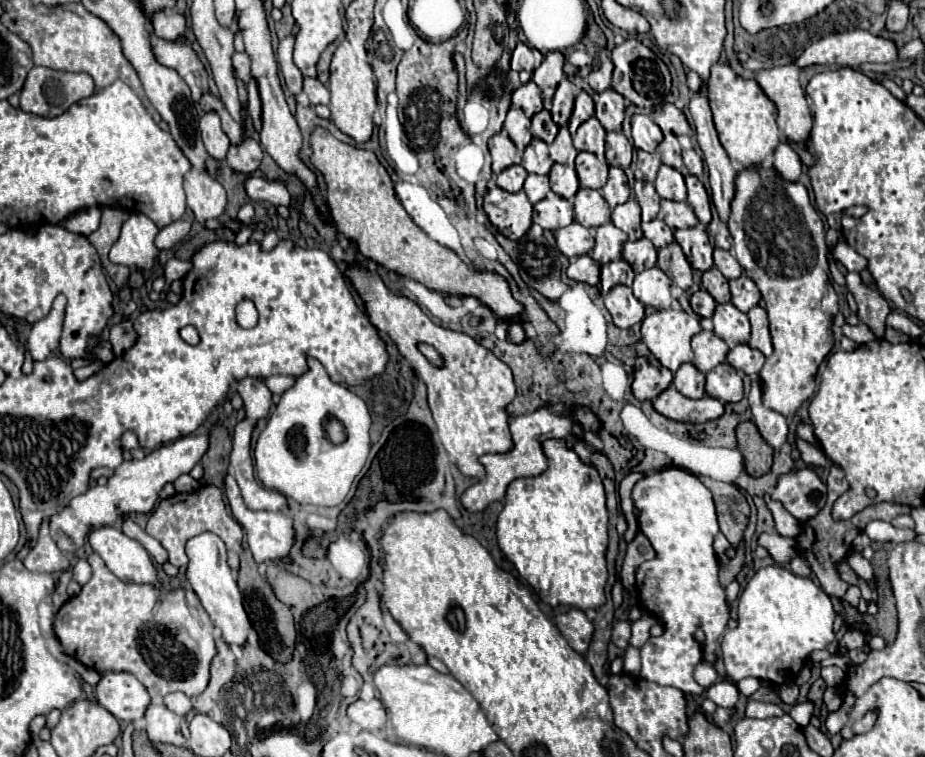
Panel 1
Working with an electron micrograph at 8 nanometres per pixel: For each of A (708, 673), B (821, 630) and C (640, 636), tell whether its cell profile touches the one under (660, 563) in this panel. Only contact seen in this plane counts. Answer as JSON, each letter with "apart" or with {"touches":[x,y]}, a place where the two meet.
{"A":{"touches":[695,669]},"B":{"touches":[719,643]},"C":{"touches":[651,615]}}

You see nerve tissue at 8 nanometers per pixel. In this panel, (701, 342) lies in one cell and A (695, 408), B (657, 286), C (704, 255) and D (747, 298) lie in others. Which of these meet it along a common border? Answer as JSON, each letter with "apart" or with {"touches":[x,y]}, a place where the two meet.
{"A":"apart","B":"apart","C":"apart","D":"apart"}

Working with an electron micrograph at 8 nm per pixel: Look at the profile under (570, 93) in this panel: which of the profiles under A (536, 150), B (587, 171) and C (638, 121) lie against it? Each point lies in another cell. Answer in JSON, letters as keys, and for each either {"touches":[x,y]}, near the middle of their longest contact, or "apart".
{"A":"apart","B":"apart","C":"apart"}

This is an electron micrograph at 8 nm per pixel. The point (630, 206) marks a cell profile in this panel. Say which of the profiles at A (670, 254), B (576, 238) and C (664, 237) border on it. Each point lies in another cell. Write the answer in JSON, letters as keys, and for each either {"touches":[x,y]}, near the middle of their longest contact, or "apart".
{"A":"apart","B":"apart","C":{"touches":[641,228]}}

